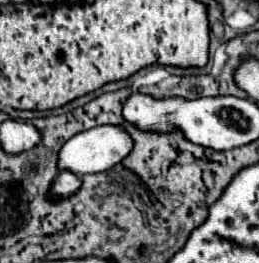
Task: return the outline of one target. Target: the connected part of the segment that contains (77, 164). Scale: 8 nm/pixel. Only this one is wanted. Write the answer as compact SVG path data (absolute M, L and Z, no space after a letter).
M103 124L103 126L95 126L91 130L75 134L63 144L59 152L59 168L67 168L79 176L93 174L93 172L105 172L105 170L111 170L115 164L119 164L123 158L127 158L131 150L133 150L133 138L123 126Z

